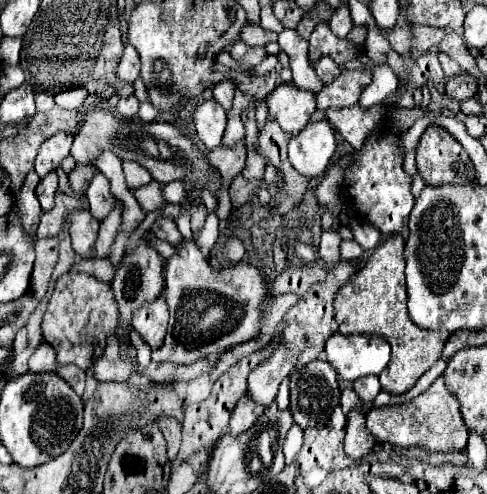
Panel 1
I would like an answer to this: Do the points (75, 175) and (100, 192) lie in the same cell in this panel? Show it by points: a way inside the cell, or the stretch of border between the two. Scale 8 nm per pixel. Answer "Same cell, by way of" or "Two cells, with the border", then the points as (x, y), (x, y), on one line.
Two cells, with the border (85, 194), (86, 190), (88, 189), (88, 186), (90, 185), (90, 182), (92, 181), (92, 178), (94, 177), (94, 174), (96, 174), (97, 171)

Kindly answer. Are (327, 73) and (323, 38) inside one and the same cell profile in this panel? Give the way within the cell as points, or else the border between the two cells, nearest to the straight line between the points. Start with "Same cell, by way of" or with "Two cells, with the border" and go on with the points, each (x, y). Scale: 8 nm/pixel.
Two cells, with the border (313, 63), (316, 63), (322, 56), (330, 56), (332, 60), (335, 60), (340, 66), (342, 66)

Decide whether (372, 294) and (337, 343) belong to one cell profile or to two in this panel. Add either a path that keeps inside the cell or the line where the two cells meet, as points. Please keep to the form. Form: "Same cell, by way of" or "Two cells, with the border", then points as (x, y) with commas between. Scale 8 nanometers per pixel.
Two cells, with the border (338, 331), (348, 336), (352, 334), (375, 334), (383, 336), (384, 340), (388, 341), (388, 344), (391, 346), (391, 358), (388, 366), (378, 376)

